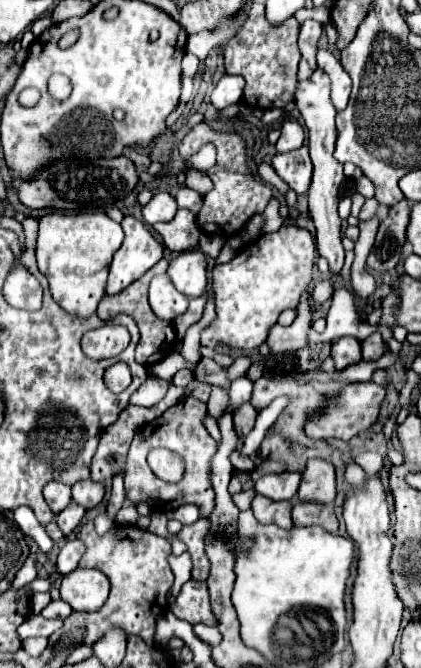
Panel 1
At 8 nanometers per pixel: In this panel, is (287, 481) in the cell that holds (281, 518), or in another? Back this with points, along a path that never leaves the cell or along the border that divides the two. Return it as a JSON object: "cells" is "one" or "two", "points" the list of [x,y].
{"cells":"two","points":[[255,493],[261,494],[262,496],[266,496],[266,498],[271,498],[272,500],[293,501]]}

